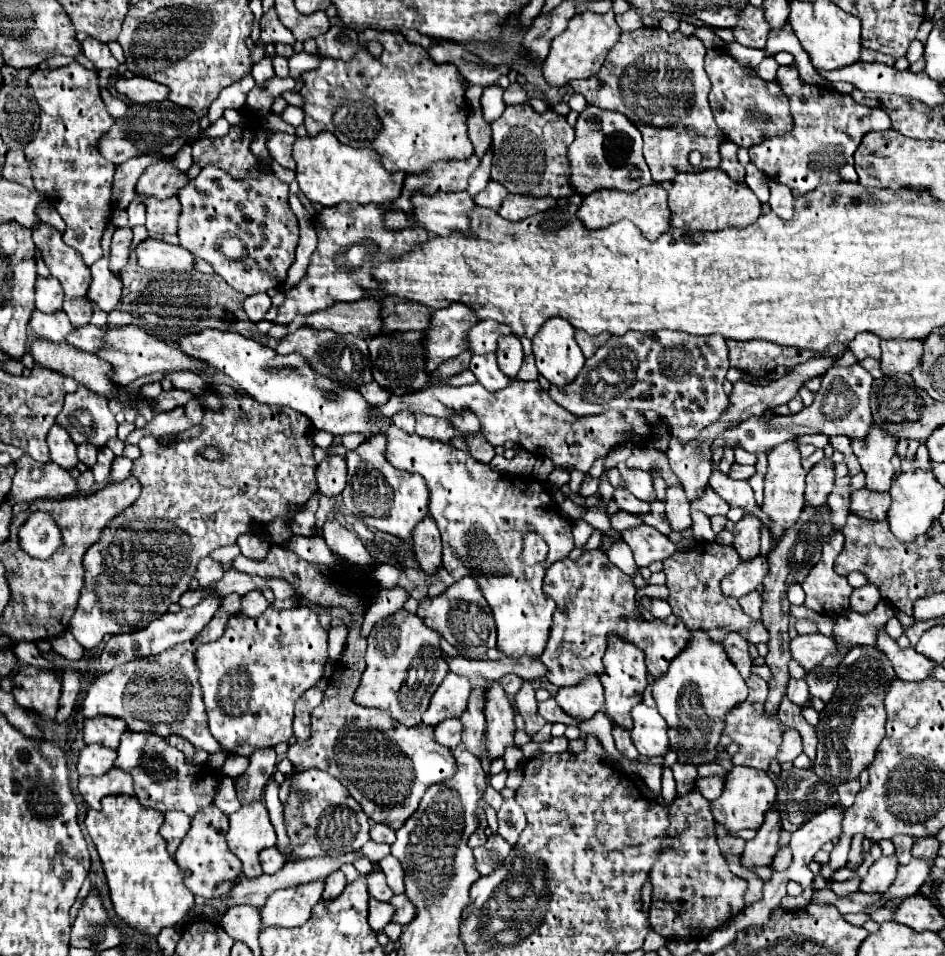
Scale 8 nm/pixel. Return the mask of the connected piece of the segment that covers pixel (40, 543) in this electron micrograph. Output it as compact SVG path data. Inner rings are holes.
M30 513L24 527L20 527L20 547L38 559L48 559L60 547L60 529L48 513Z

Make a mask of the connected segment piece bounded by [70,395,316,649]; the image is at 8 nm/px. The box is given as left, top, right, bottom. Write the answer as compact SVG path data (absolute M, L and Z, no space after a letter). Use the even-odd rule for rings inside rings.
M218 395L220 403L222 403L222 409L216 413L216 411L210 411L206 409L206 415L202 419L202 433L198 437L192 437L192 439L186 439L186 441L178 441L176 445L160 445L154 437L144 437L138 447L140 447L140 457L134 459L134 465L132 465L132 471L130 475L136 477L142 485L142 493L140 497L128 507L124 509L120 515L116 515L108 527L102 531L100 539L86 551L84 555L84 585L82 585L82 591L80 591L80 599L78 599L78 605L76 605L76 611L70 619L70 633L76 637L76 641L84 647L84 649L94 649L98 647L98 643L104 639L104 635L118 635L118 633L132 633L132 631L140 631L144 629L152 619L158 619L160 615L164 615L168 611L168 607L172 603L178 603L178 599L182 597L182 593L188 589L188 583L192 581L194 573L196 573L196 563L198 559L202 559L204 555L210 555L214 549L218 547L224 547L224 545L234 545L236 539L242 535L242 533L250 533L252 527L266 527L268 523L272 523L274 519L284 519L284 521L290 521L290 509L296 507L296 509L302 509L302 505L316 493L316 477L314 477L314 471L316 471L316 461L314 461L314 455L312 455L312 449L314 449L314 427L310 423L310 419L306 415L302 415L300 411L294 411L292 407L264 407L260 403L256 403L252 397L248 395L240 395L240 397L222 397ZM206 445L212 445L216 447L220 453L222 453L222 459L220 461L208 461L200 455L200 451L206 447Z

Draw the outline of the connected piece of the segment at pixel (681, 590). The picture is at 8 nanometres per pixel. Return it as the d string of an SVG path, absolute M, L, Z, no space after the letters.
M706 543L706 547L694 547L686 551L676 551L668 559L664 559L666 587L668 587L668 603L672 613L690 629L690 631L706 631L710 641L722 643L728 633L740 633L748 643L768 643L768 633L764 631L762 621L754 621L744 611L736 599L728 599L720 591L720 581L724 575L732 573L740 557L732 545Z

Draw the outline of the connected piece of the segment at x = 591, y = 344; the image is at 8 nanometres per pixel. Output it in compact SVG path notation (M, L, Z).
M576 331L576 343L580 345L582 353L586 359L590 359L598 347L602 347L610 337L604 333L604 335L588 335L584 331Z

